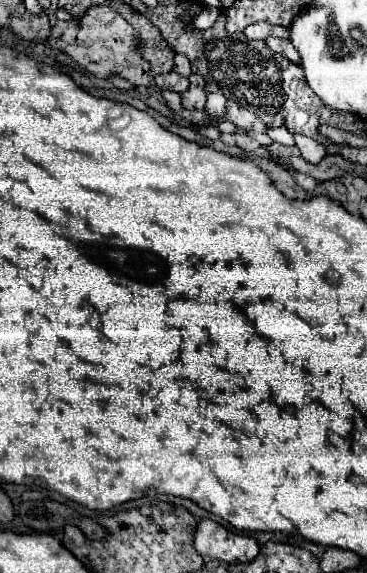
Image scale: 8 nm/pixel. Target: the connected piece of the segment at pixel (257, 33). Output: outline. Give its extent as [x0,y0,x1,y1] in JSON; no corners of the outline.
[243,21,289,39]

